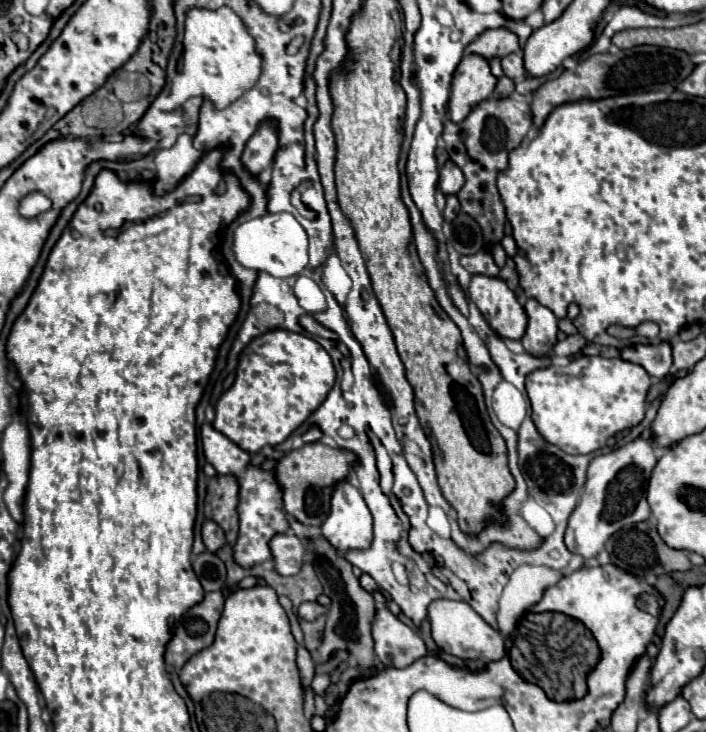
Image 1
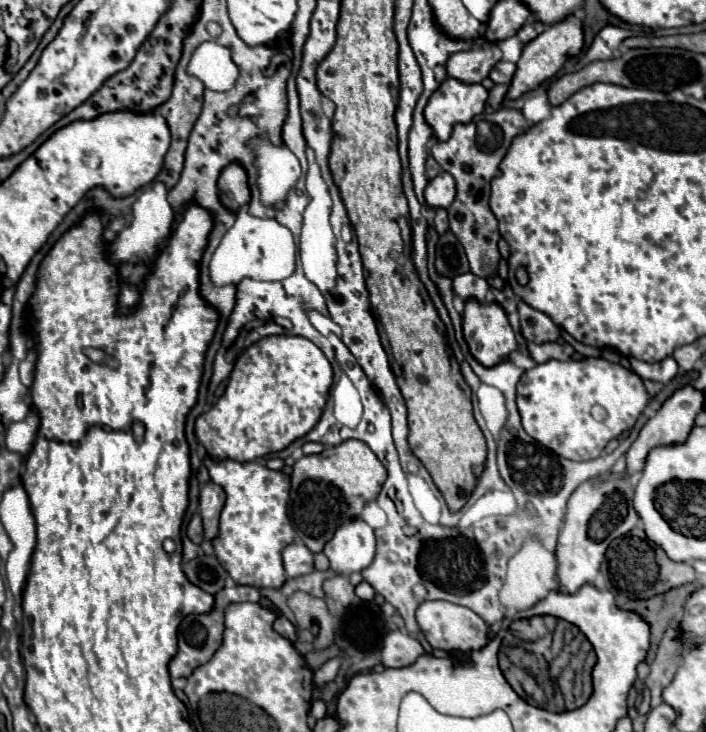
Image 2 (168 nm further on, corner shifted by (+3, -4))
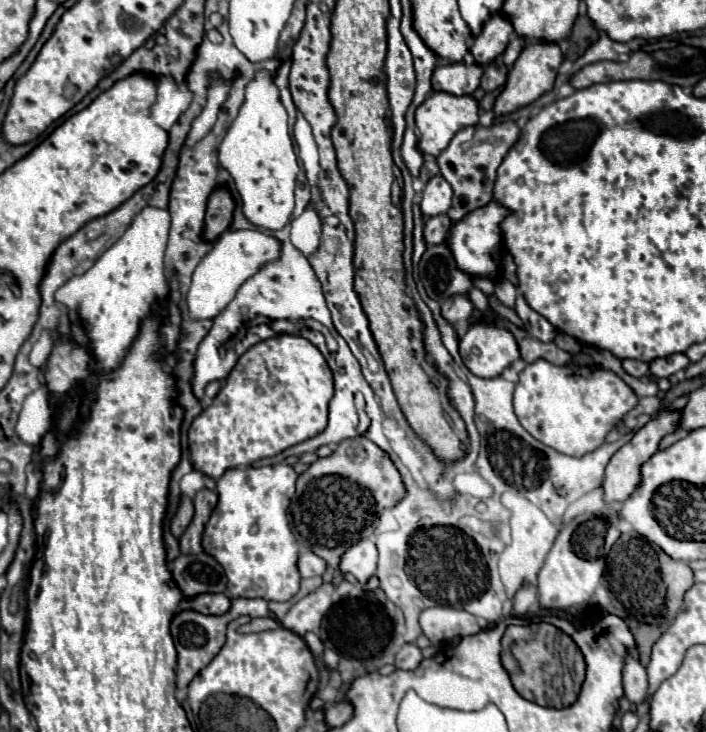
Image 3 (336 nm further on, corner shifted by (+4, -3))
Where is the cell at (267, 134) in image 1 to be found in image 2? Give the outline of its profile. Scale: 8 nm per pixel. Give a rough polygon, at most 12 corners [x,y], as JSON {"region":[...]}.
{"region":[[229,164],[221,172],[219,200],[237,212],[249,202],[247,174]]}

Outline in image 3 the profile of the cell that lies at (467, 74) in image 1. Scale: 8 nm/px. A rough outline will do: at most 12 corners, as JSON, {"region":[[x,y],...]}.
{"region":[[434,91],[416,109],[422,153],[478,123],[472,95]]}

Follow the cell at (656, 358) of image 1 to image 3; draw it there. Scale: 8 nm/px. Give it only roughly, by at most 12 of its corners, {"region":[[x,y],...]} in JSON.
{"region":[[684,353],[668,359],[654,359],[650,373],[656,377],[670,377],[686,369],[688,357]]}

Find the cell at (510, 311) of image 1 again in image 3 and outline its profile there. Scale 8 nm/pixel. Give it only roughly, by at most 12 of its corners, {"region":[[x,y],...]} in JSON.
{"region":[[478,321],[460,339],[464,365],[496,377],[520,359],[514,335]]}

